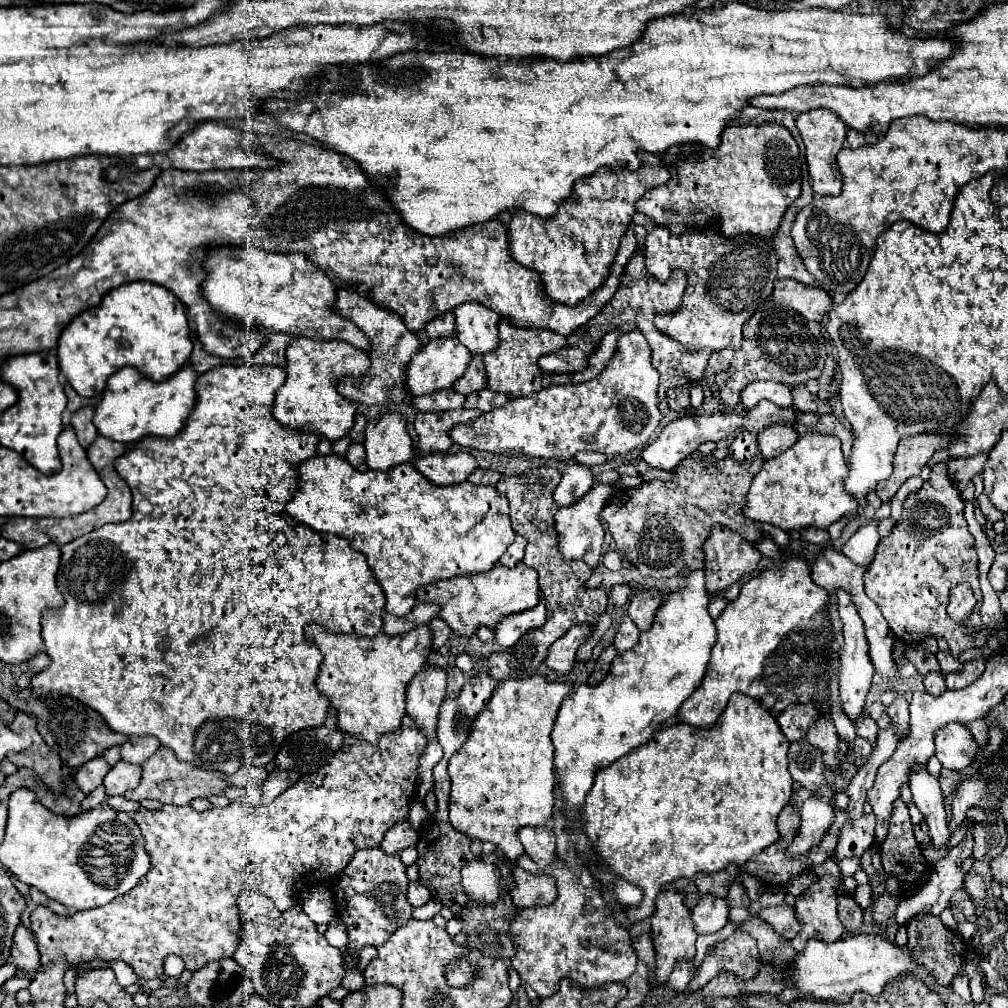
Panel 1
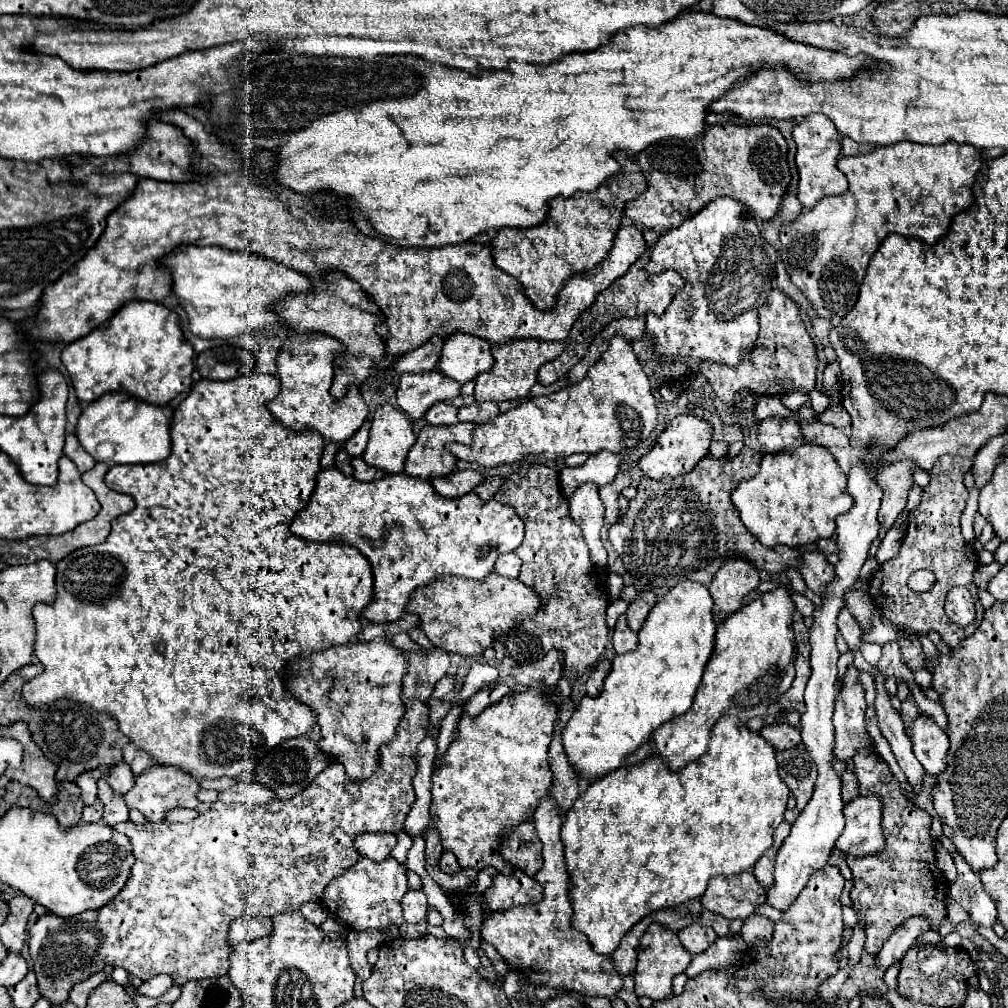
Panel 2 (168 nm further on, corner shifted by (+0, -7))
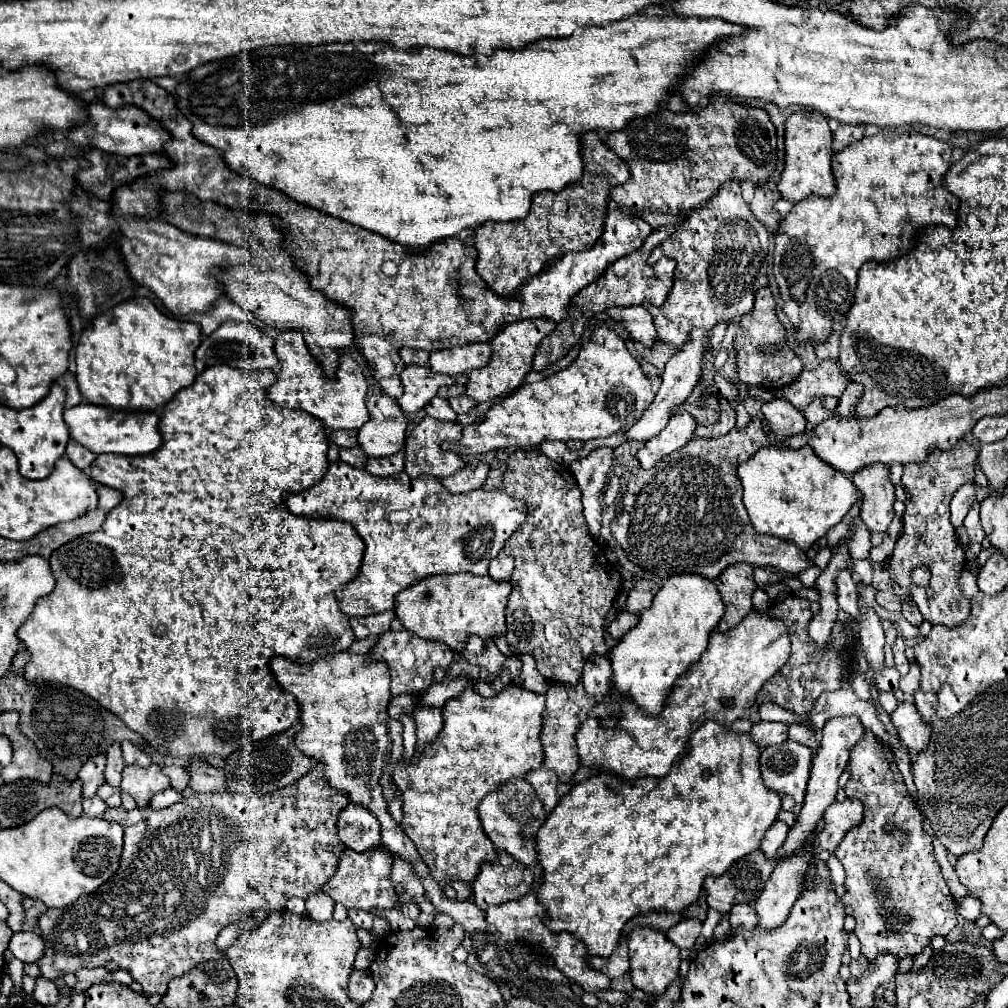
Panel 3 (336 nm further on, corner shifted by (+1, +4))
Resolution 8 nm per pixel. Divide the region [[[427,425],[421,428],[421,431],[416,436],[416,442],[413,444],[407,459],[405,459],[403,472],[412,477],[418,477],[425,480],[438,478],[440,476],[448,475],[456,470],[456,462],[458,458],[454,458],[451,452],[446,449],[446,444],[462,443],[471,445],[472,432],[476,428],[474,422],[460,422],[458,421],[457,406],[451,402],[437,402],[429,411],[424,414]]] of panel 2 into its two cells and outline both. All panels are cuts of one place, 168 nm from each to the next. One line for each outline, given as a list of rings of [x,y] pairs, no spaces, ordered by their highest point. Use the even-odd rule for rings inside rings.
[[[437,402],[429,411],[424,414],[427,425],[444,426],[457,424],[458,409],[451,402]]]
[[[457,421],[457,424],[451,425],[423,426],[416,436],[415,444],[407,453],[403,472],[412,477],[430,480],[455,471],[458,458],[447,451],[446,444],[471,445],[475,425],[474,422]]]

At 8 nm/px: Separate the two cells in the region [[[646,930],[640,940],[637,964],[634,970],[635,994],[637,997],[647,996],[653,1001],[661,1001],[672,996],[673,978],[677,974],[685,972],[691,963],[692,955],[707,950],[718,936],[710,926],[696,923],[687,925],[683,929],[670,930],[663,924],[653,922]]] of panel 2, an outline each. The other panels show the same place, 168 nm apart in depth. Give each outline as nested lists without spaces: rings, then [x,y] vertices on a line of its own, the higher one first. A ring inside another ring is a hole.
[[[653,922],[646,930],[640,940],[637,964],[634,970],[635,994],[637,997],[647,996],[653,1001],[661,1001],[672,996],[673,978],[677,974],[685,972],[691,963],[692,954],[686,951],[681,944],[677,930],[670,930],[658,922]]]
[[[696,923],[687,925],[683,929],[677,929],[677,935],[686,951],[692,955],[707,950],[718,937],[717,933],[710,926],[703,926]]]

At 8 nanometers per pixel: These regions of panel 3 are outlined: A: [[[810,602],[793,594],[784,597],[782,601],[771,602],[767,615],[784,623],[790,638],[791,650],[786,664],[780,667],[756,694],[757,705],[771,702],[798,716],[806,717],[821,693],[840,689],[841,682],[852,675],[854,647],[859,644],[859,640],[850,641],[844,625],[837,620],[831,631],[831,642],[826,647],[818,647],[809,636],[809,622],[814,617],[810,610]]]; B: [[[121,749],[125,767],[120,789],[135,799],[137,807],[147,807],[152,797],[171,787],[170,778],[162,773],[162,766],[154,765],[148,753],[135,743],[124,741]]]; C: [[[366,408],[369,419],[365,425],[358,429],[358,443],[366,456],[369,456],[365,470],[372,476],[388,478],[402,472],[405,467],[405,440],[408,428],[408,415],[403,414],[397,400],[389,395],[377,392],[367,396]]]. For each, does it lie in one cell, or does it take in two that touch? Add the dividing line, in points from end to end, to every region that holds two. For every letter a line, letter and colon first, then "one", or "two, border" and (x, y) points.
A: one
B: two, border (153, 764), (148, 766), (140, 766), (138, 764), (125, 766)
C: two, border (404, 448), (389, 456), (369, 457)

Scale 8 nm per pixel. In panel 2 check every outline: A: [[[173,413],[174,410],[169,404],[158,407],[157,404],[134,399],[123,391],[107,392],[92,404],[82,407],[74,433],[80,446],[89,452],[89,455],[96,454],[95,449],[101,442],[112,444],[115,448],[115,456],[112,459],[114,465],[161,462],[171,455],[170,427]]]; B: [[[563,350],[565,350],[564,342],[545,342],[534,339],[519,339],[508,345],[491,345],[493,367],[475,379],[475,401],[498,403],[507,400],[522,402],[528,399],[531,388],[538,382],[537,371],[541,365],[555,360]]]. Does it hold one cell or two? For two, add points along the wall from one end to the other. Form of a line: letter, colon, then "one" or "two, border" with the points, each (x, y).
A: one
B: one

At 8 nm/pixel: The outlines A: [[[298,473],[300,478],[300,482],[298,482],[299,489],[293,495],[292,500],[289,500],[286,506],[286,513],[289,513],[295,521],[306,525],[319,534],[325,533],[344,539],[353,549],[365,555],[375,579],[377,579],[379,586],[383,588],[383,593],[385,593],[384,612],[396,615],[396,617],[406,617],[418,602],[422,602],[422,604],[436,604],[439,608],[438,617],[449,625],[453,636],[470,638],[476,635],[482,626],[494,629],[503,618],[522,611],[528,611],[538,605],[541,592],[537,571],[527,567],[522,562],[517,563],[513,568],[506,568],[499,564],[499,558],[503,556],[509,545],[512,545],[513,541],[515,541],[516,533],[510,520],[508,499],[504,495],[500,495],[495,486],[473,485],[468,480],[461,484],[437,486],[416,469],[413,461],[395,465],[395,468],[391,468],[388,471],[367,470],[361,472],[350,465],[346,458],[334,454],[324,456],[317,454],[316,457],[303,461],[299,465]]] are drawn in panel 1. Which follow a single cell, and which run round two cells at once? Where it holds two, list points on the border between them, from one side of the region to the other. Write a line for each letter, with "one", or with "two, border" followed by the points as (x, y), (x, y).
A: two, border (498, 562), (483, 572), (452, 576), (423, 584), (415, 592), (418, 601)

